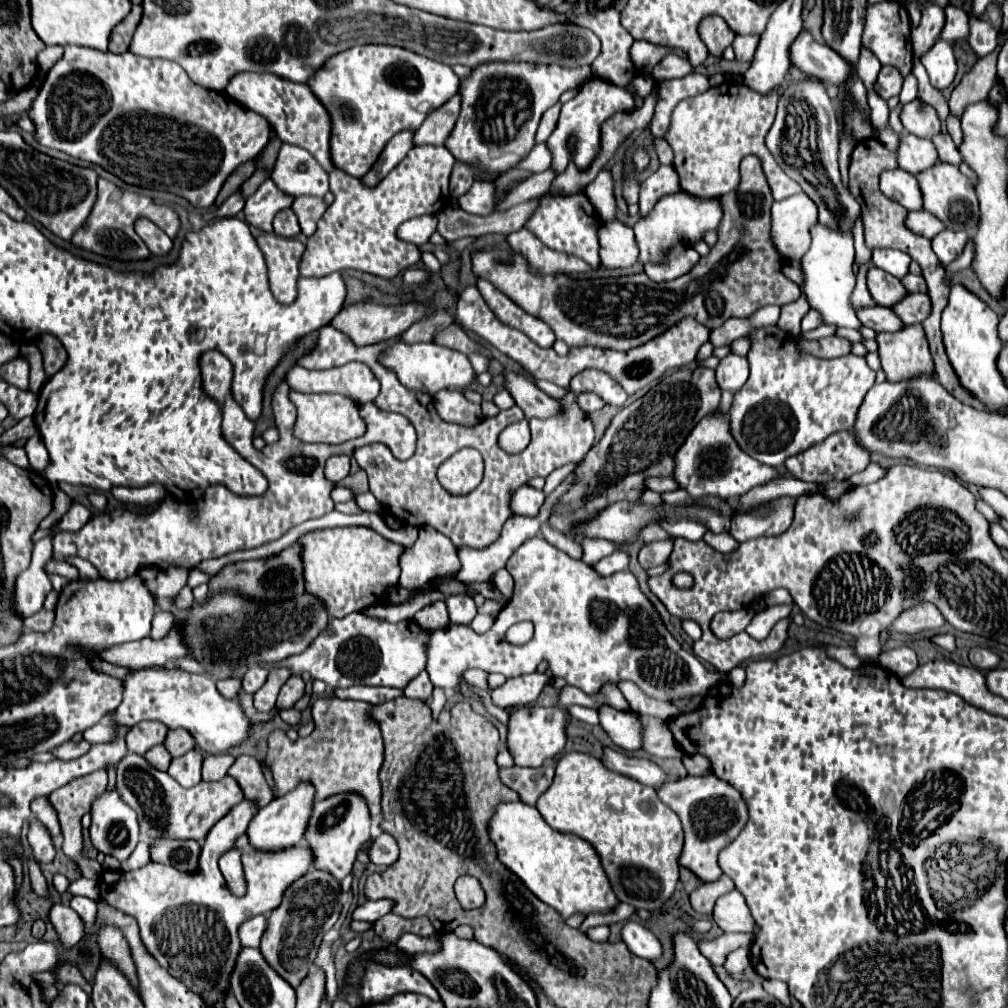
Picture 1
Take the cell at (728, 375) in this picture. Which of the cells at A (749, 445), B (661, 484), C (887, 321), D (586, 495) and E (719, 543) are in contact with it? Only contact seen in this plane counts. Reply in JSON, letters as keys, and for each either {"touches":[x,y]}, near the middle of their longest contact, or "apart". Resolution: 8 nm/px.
{"A":{"touches":[747,376]},"B":"apart","C":"apart","D":{"touches":[716,381]},"E":"apart"}

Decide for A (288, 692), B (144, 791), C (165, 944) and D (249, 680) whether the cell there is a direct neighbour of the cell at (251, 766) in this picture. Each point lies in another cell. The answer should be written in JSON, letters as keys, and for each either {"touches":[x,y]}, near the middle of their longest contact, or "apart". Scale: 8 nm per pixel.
{"A":"apart","B":{"touches":[237,783]},"C":{"touches":[253,802]},"D":"apart"}

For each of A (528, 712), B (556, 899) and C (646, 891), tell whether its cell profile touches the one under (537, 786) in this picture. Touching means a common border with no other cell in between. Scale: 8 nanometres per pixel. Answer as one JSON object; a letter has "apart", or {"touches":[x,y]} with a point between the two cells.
{"A":{"touches":[528,766]},"B":{"touches":[525,803]},"C":{"touches":[543,792]}}

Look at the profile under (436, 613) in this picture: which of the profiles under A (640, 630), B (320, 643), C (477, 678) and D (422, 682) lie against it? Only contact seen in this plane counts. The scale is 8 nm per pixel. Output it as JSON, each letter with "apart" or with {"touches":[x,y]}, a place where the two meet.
{"A":{"touches":[439,629]},"B":{"touches":[419,626]},"C":"apart","D":"apart"}

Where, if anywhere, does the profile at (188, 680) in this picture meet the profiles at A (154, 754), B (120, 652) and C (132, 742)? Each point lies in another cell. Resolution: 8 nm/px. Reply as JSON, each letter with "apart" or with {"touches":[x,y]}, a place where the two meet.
{"A":"apart","B":{"touches":[140,669]},"C":{"touches":[150,720]}}

